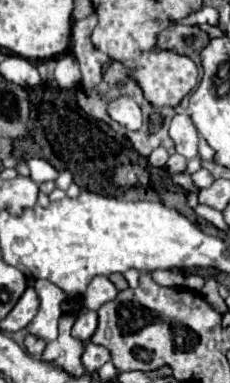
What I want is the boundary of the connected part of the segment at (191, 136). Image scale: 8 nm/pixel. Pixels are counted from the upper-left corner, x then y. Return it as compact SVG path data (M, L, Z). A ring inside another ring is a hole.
M178 113L172 119L170 137L172 137L174 145L176 145L176 153L184 155L186 159L198 157L198 133L196 133L196 127L194 127L190 115Z

